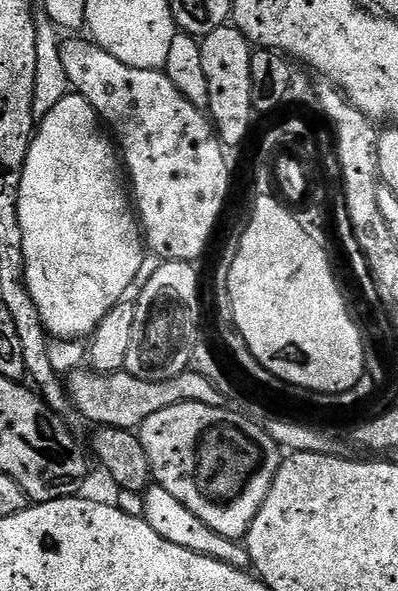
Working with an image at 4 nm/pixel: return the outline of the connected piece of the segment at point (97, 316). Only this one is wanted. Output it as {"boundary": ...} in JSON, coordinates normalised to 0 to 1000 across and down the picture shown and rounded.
{"boundary":[[[196,159],[176,161],[153,164],[121,186],[118,198],[95,205],[93,222],[78,232],[53,294],[48,374],[68,489],[103,531],[103,545],[151,577],[206,577],[236,563],[254,538],[284,525],[291,511],[332,492],[329,479],[359,453],[364,401],[314,316],[304,271],[281,232],[254,215],[249,195],[224,171]]]}

